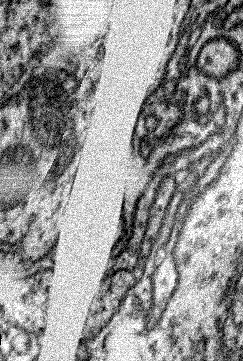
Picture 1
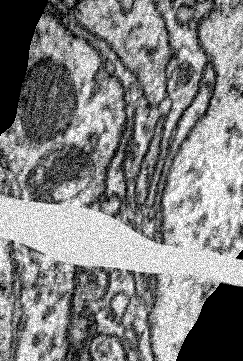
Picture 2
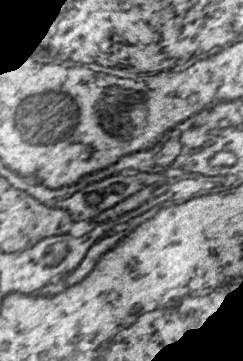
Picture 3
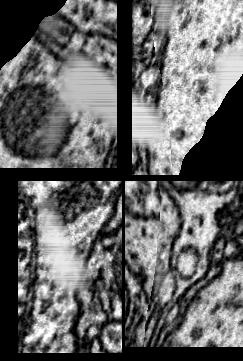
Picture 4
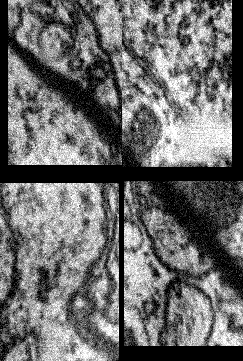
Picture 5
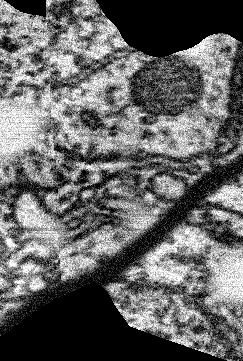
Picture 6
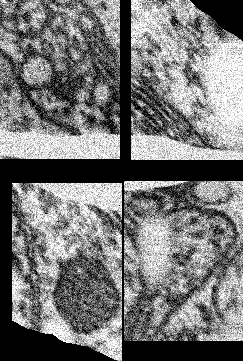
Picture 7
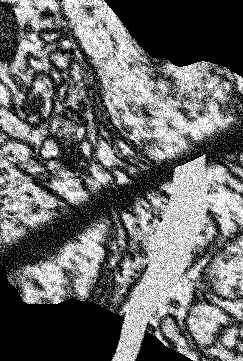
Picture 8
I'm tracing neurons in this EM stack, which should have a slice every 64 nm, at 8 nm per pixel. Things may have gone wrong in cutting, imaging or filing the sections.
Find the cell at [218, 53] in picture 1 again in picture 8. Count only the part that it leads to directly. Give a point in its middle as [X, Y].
[39, 103]

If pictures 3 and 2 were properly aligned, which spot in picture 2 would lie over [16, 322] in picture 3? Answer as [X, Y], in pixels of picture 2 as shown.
[228, 36]

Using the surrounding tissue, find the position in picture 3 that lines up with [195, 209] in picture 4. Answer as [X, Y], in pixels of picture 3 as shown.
[7, 274]

